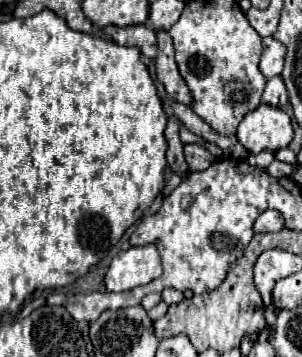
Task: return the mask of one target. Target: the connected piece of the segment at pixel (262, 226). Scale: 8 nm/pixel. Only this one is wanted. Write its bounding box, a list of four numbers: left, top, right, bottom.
[254,211,284,233]

